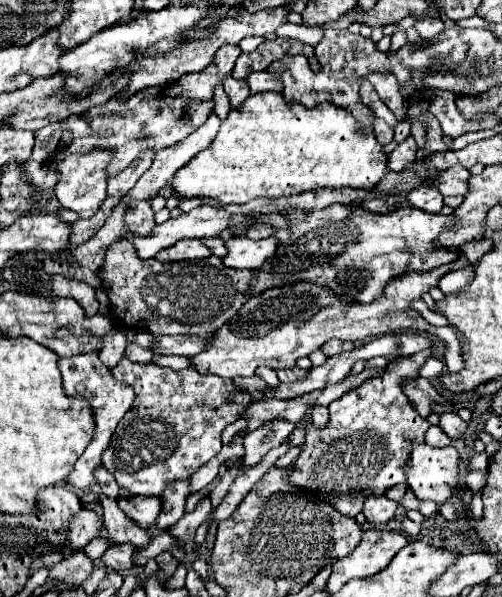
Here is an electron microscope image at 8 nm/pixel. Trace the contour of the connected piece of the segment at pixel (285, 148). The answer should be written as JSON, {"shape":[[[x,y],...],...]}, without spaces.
{"shape":[[[262,92],[232,108],[216,140],[184,164],[170,186],[182,198],[212,198],[220,204],[246,204],[254,198],[288,198],[320,188],[374,188],[386,174],[386,154],[372,128],[358,132],[348,110],[322,102],[306,108],[288,104],[280,92]]]}

